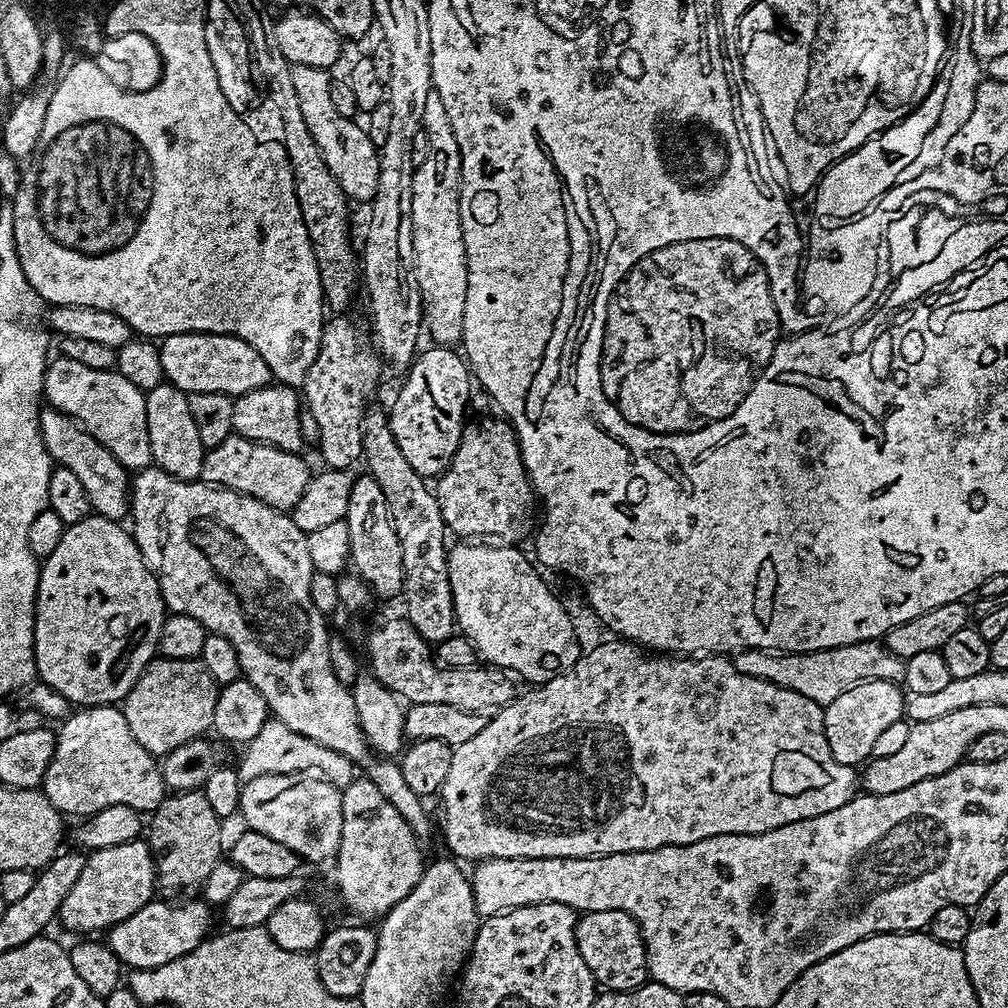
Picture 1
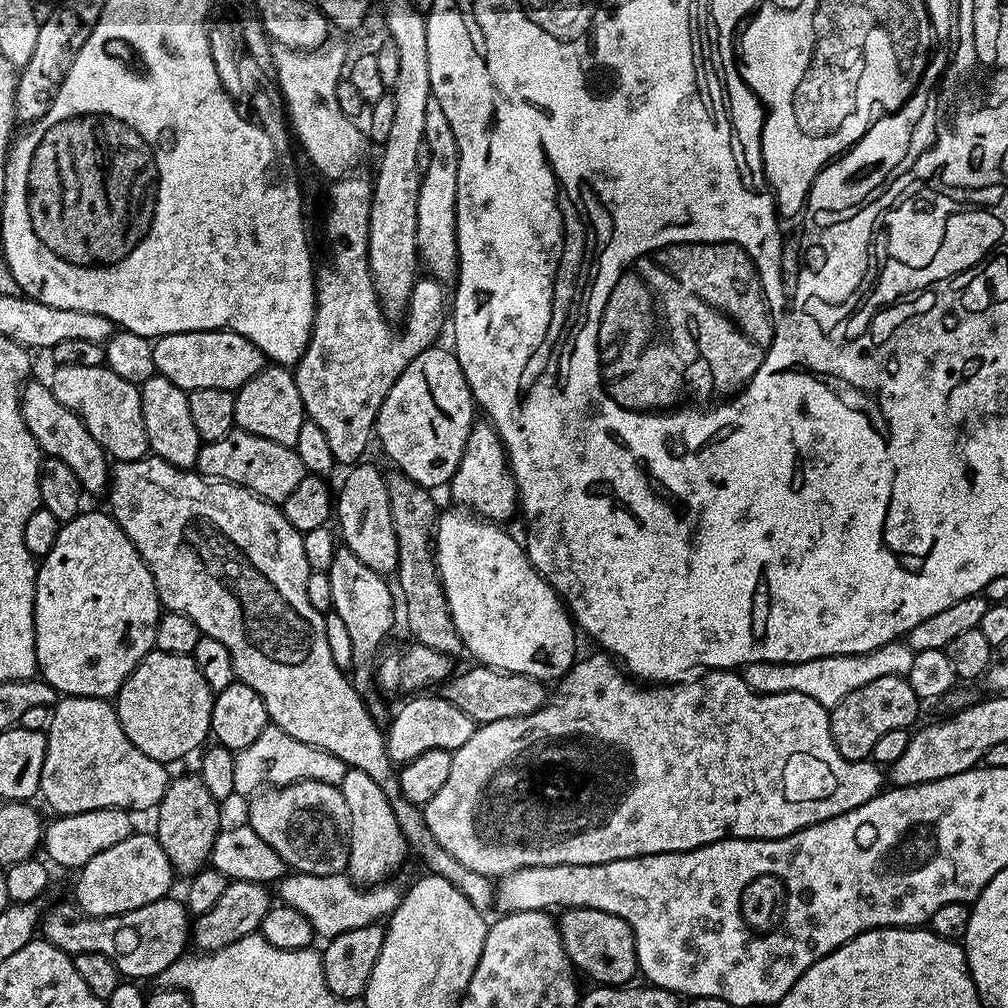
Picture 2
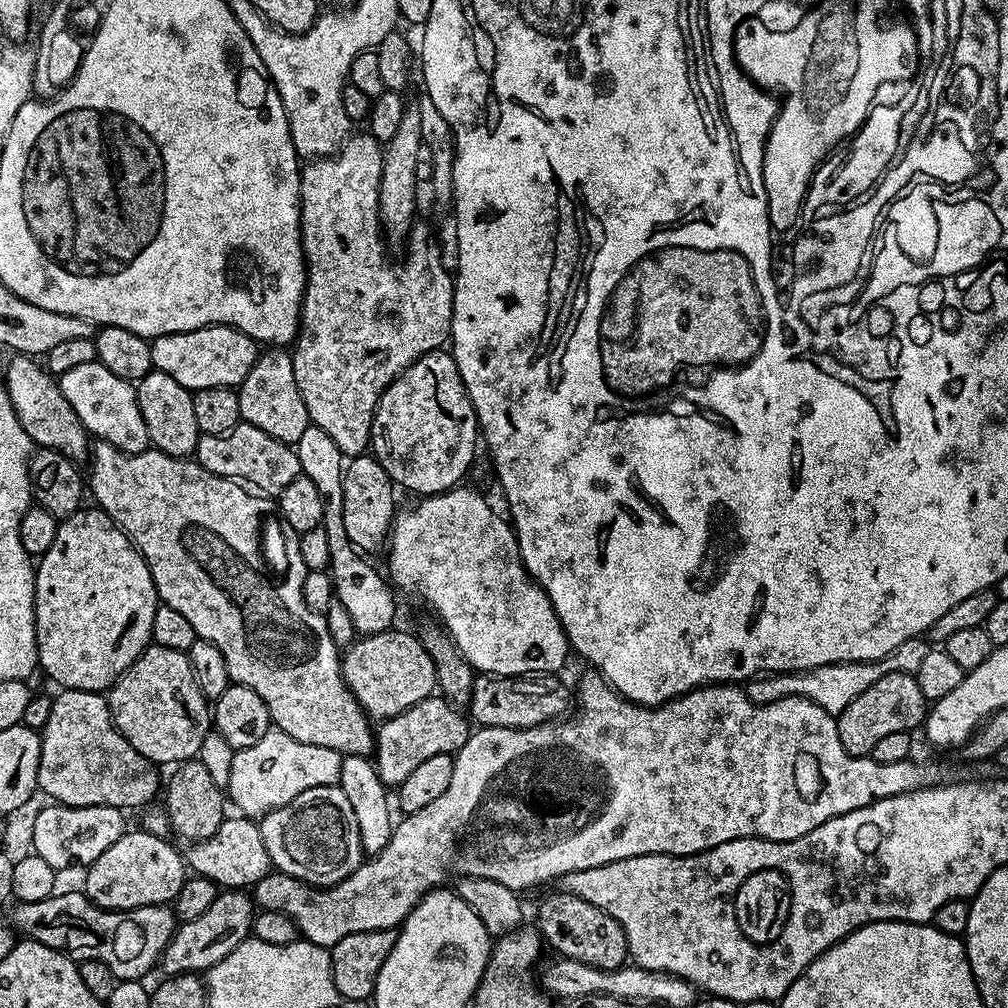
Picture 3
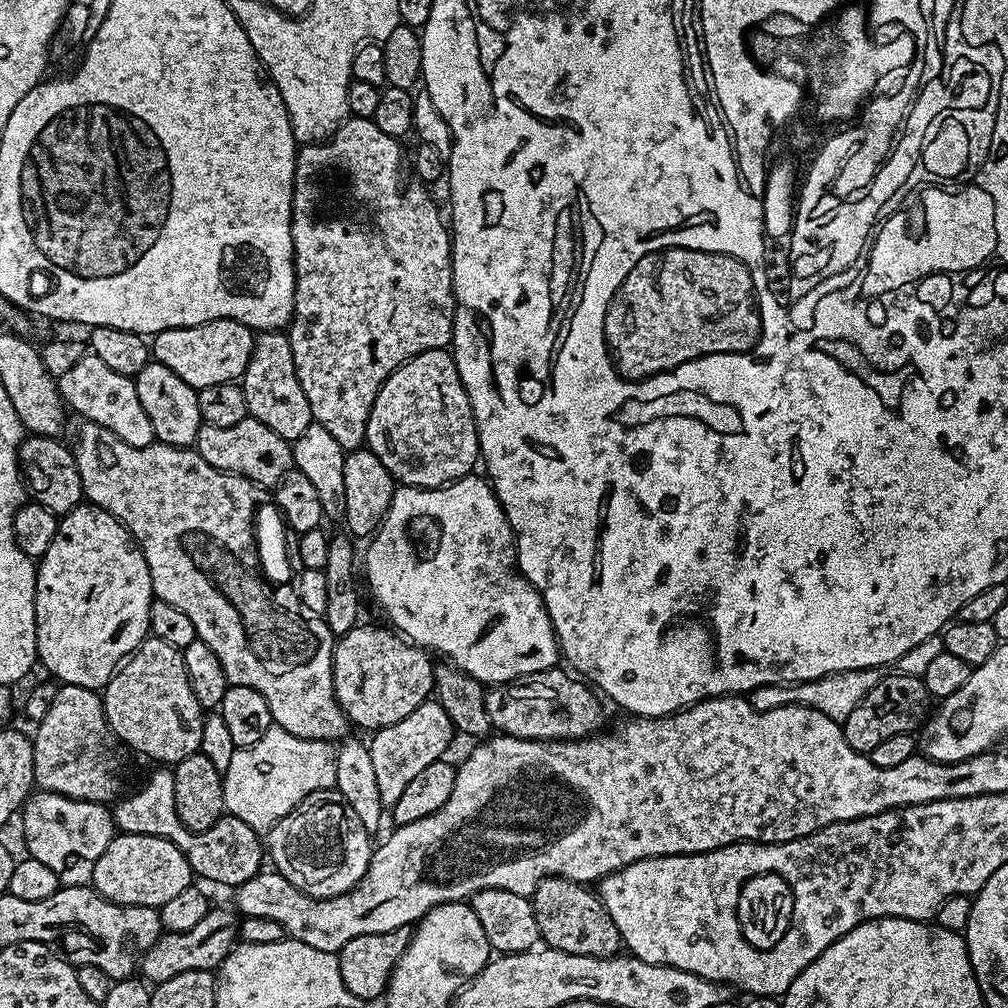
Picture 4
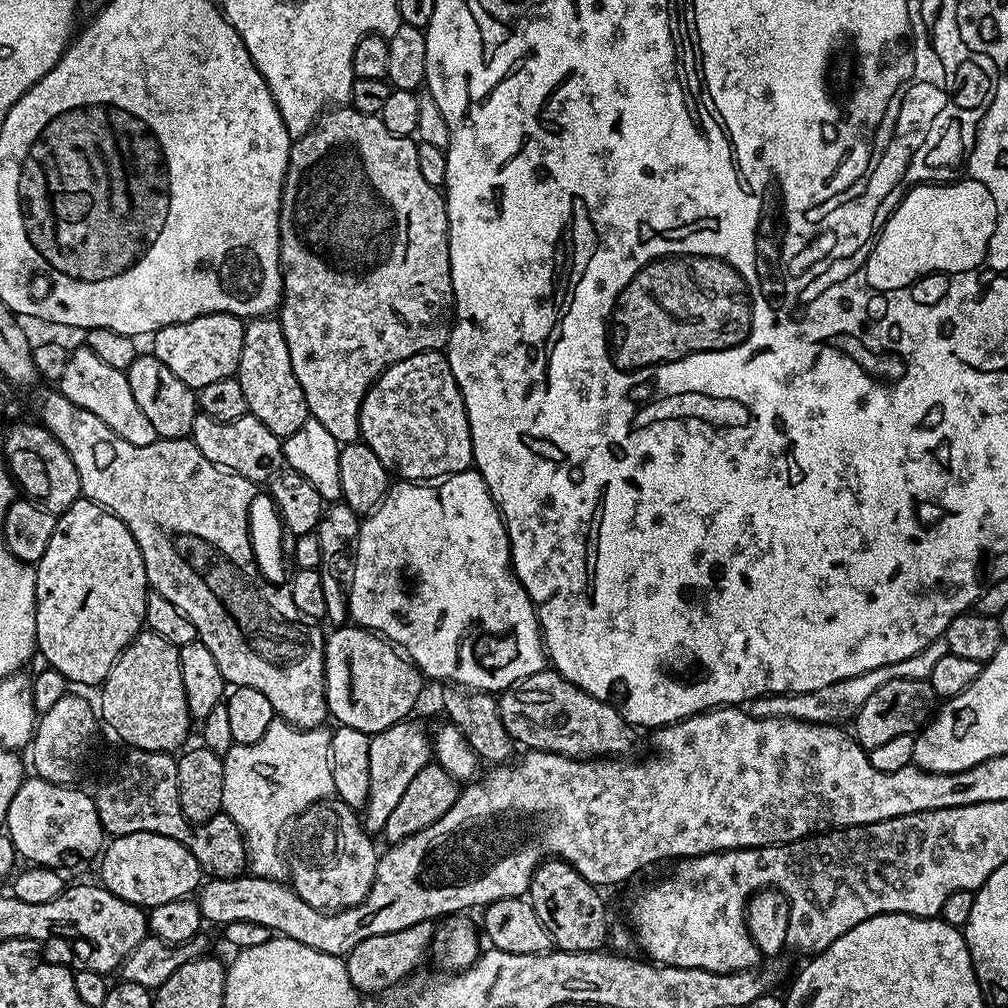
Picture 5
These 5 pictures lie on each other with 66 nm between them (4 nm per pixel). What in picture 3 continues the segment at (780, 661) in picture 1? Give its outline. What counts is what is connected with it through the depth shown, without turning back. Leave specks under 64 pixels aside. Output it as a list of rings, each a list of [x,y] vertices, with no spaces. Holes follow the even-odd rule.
[[[924,638],[907,640],[898,646],[889,656],[883,656],[880,660],[863,660],[862,662],[850,662],[849,664],[827,664],[811,668],[805,672],[777,672],[775,674],[761,674],[743,685],[744,692],[755,704],[769,704],[778,702],[787,696],[801,696],[826,710],[831,716],[837,717],[862,690],[870,690],[878,678],[886,678],[891,672],[911,672],[915,674],[919,664],[926,658],[929,641]]]

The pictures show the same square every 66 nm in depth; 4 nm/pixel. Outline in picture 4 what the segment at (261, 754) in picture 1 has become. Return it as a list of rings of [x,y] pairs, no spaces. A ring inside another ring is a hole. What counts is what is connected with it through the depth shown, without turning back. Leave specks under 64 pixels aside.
[[[270,727],[254,746],[237,748],[230,766],[223,772],[224,807],[227,815],[242,818],[246,826],[264,834],[283,816],[290,814],[306,794],[336,786],[335,743],[298,738],[286,730]]]

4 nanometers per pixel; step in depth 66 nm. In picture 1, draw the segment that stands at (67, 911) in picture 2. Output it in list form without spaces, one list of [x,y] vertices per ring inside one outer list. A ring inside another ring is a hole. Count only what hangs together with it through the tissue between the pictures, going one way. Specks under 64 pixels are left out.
[[[156,898],[151,904],[142,906],[138,914],[130,914],[130,918],[107,929],[106,943],[114,950],[121,965],[129,969],[162,966],[174,962],[174,958],[182,958],[182,954],[190,954],[208,939],[213,931],[212,912],[213,905],[207,904],[203,898],[188,898],[183,902]]]

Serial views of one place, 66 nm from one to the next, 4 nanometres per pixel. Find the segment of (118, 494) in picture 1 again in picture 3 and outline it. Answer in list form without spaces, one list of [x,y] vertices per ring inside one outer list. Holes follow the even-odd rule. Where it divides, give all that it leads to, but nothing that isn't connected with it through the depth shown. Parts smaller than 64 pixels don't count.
[[[23,354],[11,358],[13,360],[9,362],[8,369],[2,372],[2,379],[6,382],[18,422],[22,422],[22,430],[26,430],[33,445],[37,449],[58,450],[58,454],[77,462],[87,461],[90,456],[88,431],[82,426],[78,414],[74,414],[74,406],[66,402],[66,394],[62,394],[59,379],[39,359]]]

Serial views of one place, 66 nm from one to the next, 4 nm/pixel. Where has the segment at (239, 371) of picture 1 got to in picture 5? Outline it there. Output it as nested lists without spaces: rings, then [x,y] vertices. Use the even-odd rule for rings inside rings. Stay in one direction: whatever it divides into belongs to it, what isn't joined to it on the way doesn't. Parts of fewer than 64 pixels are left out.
[[[225,312],[206,314],[194,318],[190,322],[178,322],[158,329],[151,337],[152,348],[150,348],[150,352],[151,355],[158,358],[158,362],[170,366],[171,372],[178,374],[178,378],[182,378],[182,382],[186,382],[186,386],[198,390],[202,386],[210,386],[210,382],[218,382],[218,378],[236,375],[236,367],[242,358],[244,326],[245,321],[239,316],[231,316]]]

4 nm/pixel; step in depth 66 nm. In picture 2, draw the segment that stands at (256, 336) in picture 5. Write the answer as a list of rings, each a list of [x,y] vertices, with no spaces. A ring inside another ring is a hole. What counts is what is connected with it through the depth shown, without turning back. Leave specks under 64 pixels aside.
[[[265,366],[257,376],[250,378],[250,382],[235,389],[235,394],[234,418],[239,431],[258,434],[258,438],[270,438],[270,442],[278,442],[287,448],[296,447],[306,413],[296,377],[287,367]]]

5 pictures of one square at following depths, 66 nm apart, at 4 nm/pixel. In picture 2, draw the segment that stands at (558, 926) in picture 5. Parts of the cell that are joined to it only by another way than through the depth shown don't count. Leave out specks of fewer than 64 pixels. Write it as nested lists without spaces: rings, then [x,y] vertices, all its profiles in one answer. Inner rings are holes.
[[[566,908],[559,913],[562,946],[573,969],[585,972],[596,986],[628,986],[637,979],[636,943],[630,926],[614,914],[593,908]]]

